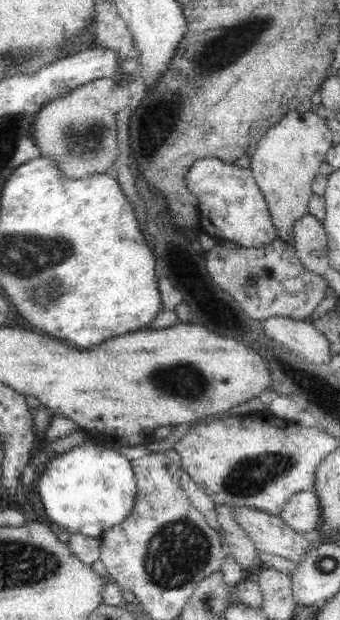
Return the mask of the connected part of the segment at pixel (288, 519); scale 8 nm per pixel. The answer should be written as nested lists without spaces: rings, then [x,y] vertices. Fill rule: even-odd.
[[[314,490],[294,493],[281,508],[280,518],[295,532],[313,531],[318,528],[320,507]]]

